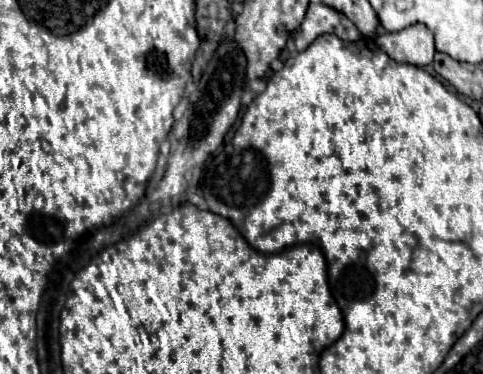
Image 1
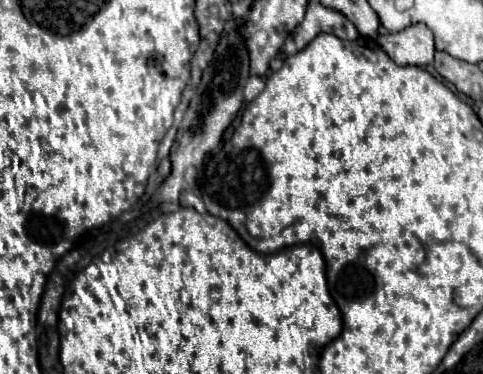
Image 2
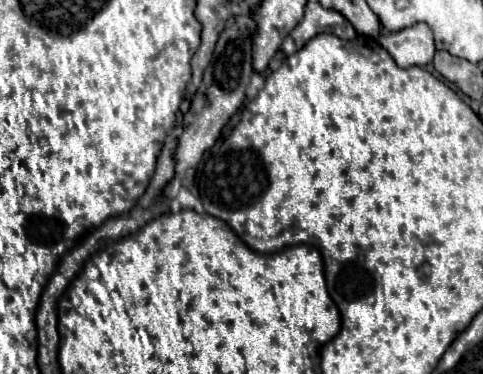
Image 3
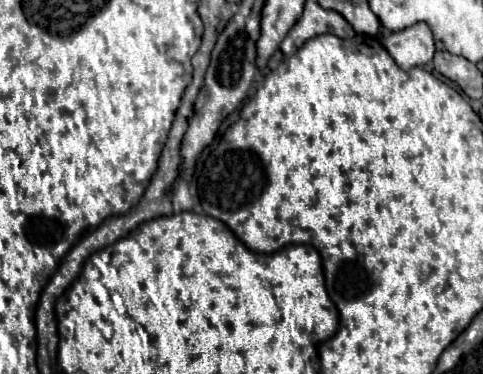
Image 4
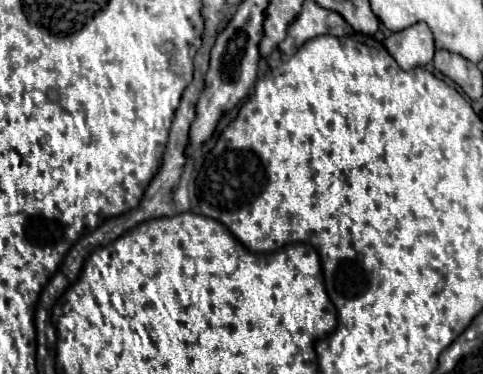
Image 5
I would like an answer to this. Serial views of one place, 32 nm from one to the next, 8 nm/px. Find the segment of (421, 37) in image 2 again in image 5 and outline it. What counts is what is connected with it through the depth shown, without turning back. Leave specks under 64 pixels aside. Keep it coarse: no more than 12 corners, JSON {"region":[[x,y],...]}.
{"region":[[424,22],[390,34],[384,46],[404,70],[434,58]]}

